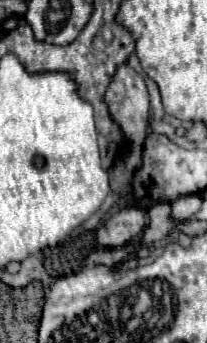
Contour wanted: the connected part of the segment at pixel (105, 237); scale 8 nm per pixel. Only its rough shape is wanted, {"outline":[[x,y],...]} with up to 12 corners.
{"outline":[[145,207],[123,209],[97,243],[121,247],[145,229]]}

